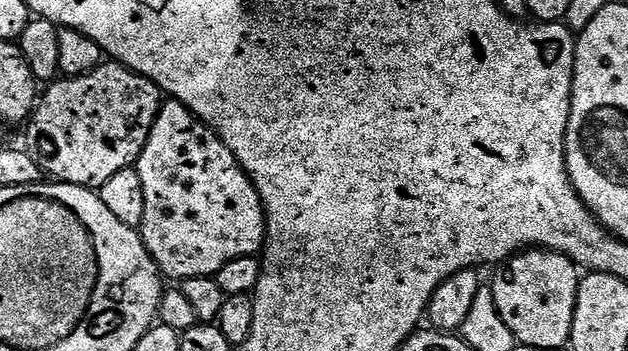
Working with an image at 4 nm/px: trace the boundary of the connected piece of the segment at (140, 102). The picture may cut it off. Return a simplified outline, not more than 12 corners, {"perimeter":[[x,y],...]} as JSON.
{"perimeter":[[107,60],[42,91],[39,158],[98,188],[138,163],[159,87]]}

